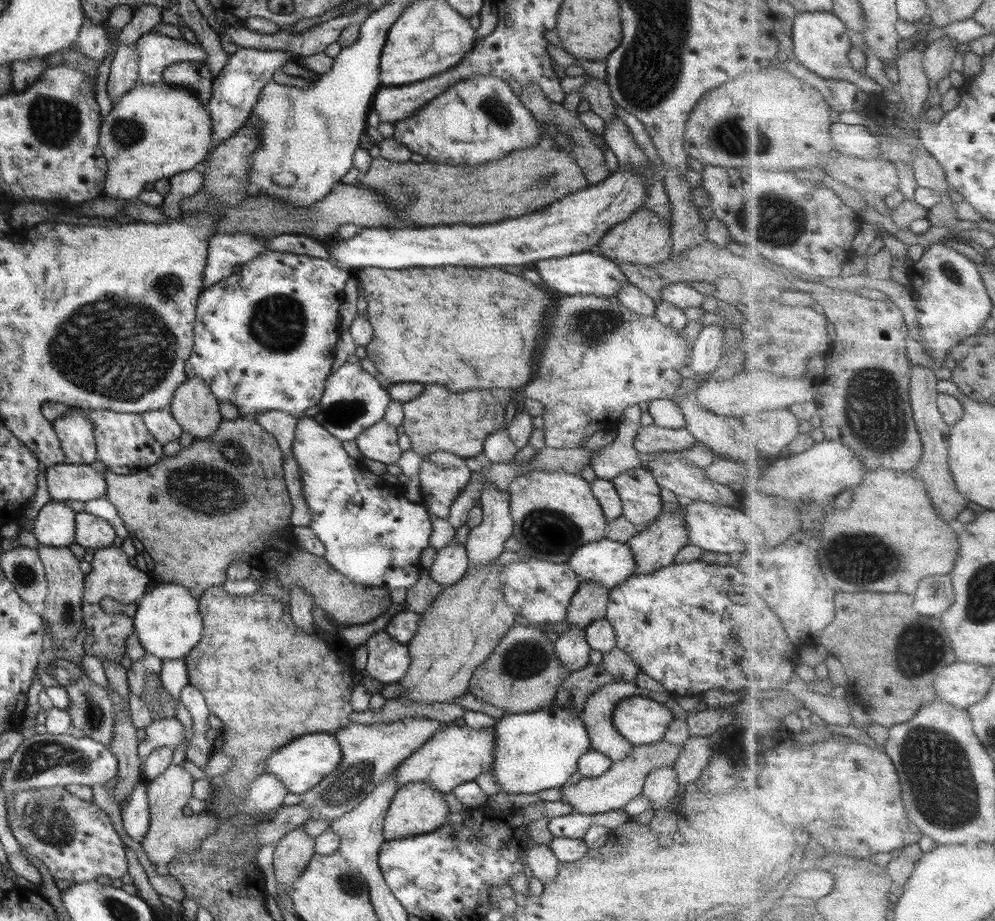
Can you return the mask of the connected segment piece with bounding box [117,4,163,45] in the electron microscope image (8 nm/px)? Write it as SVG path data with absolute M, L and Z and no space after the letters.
M154 4L137 6L132 20L122 28L117 41L126 45L134 44L144 33L153 31L155 25L162 22L162 11L163 8Z

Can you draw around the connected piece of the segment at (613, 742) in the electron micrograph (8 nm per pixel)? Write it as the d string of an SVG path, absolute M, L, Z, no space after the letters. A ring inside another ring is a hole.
M612 681L588 696L581 720L588 731L591 749L608 756L613 763L623 760L634 745L612 725L612 712L623 699L639 691L634 682Z

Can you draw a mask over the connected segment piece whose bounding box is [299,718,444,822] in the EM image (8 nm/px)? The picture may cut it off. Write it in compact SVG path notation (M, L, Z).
M404 718L403 720L382 726L364 726L348 724L335 732L335 740L341 749L341 762L331 775L301 794L301 802L309 811L309 818L334 821L356 808L361 800L372 794L376 784L386 780L396 766L400 766L418 748L421 748L432 735L438 733L444 725L428 718Z

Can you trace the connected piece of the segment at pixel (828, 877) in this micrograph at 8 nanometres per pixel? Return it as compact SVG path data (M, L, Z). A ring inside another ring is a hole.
M818 868L800 874L792 884L792 892L802 898L824 898L832 894L834 888L836 888L836 876Z

